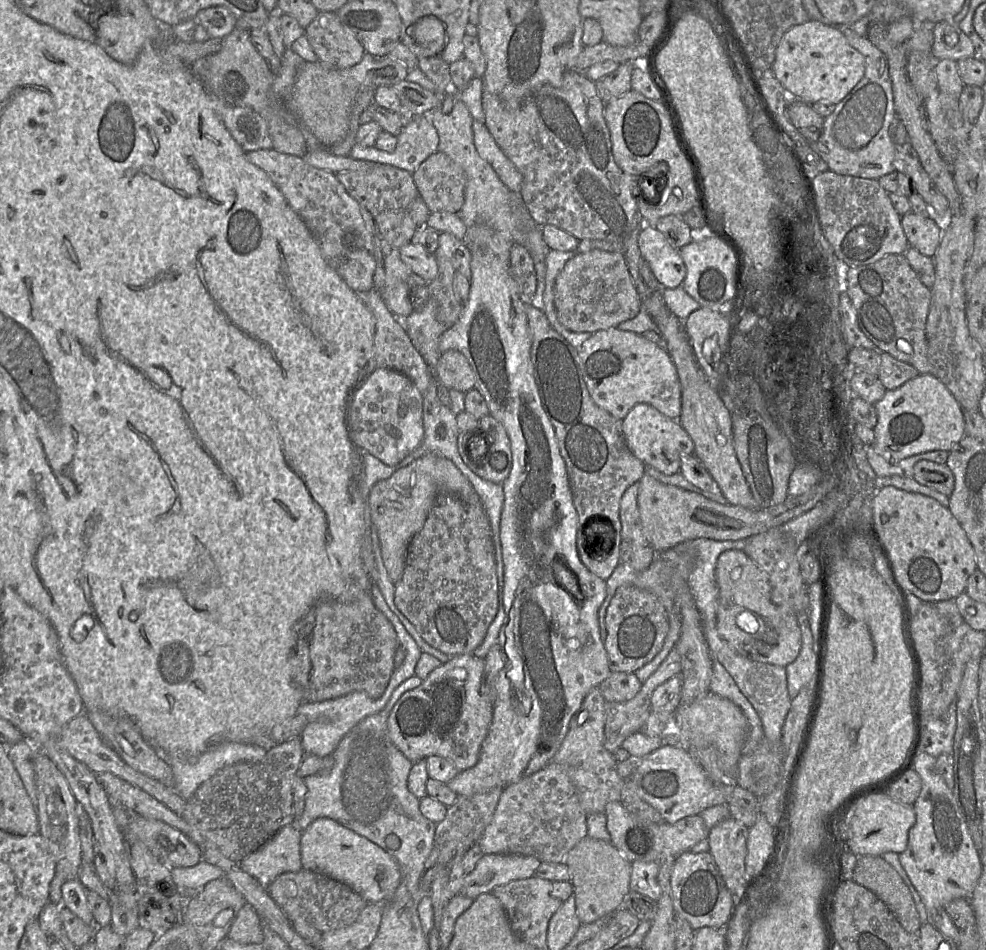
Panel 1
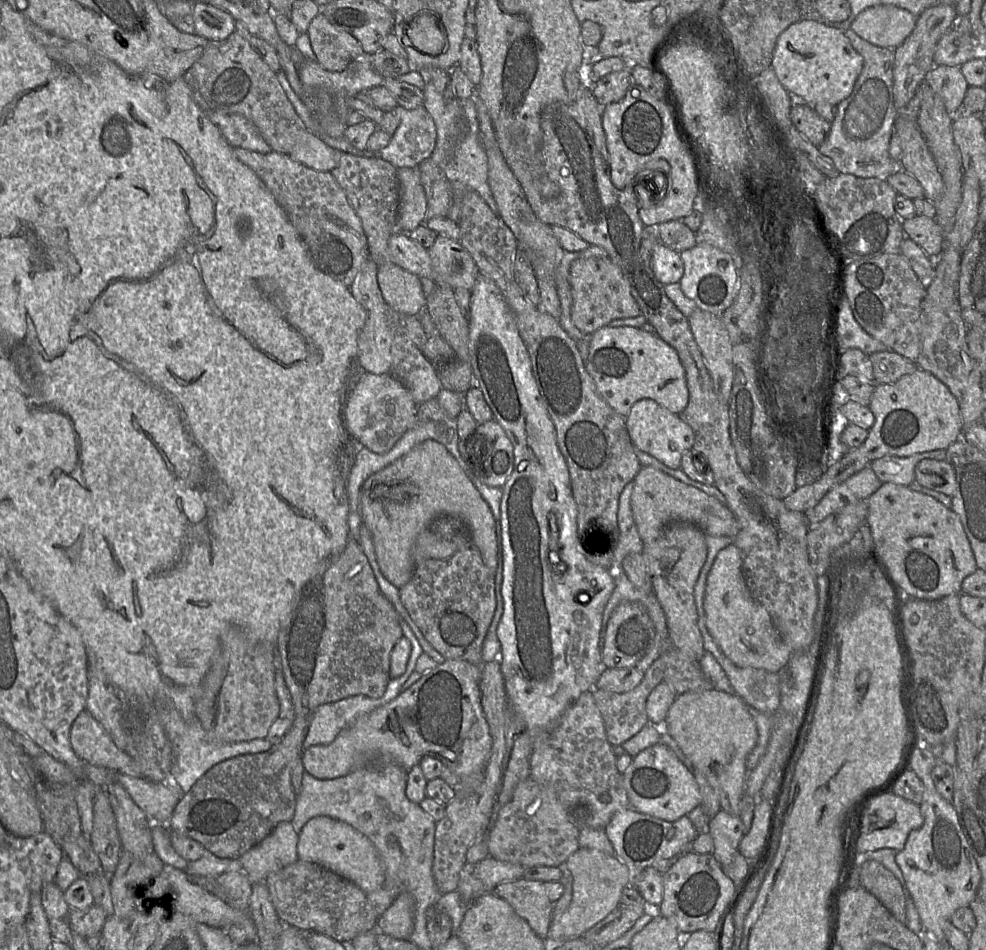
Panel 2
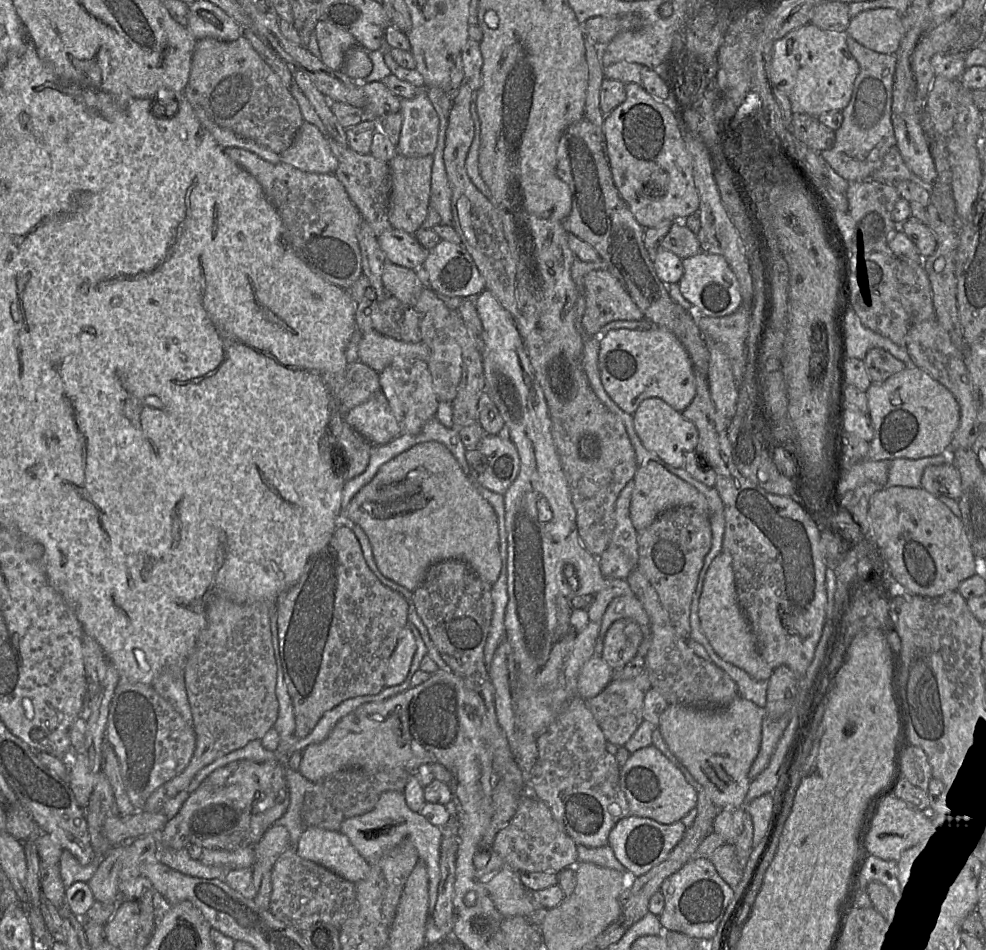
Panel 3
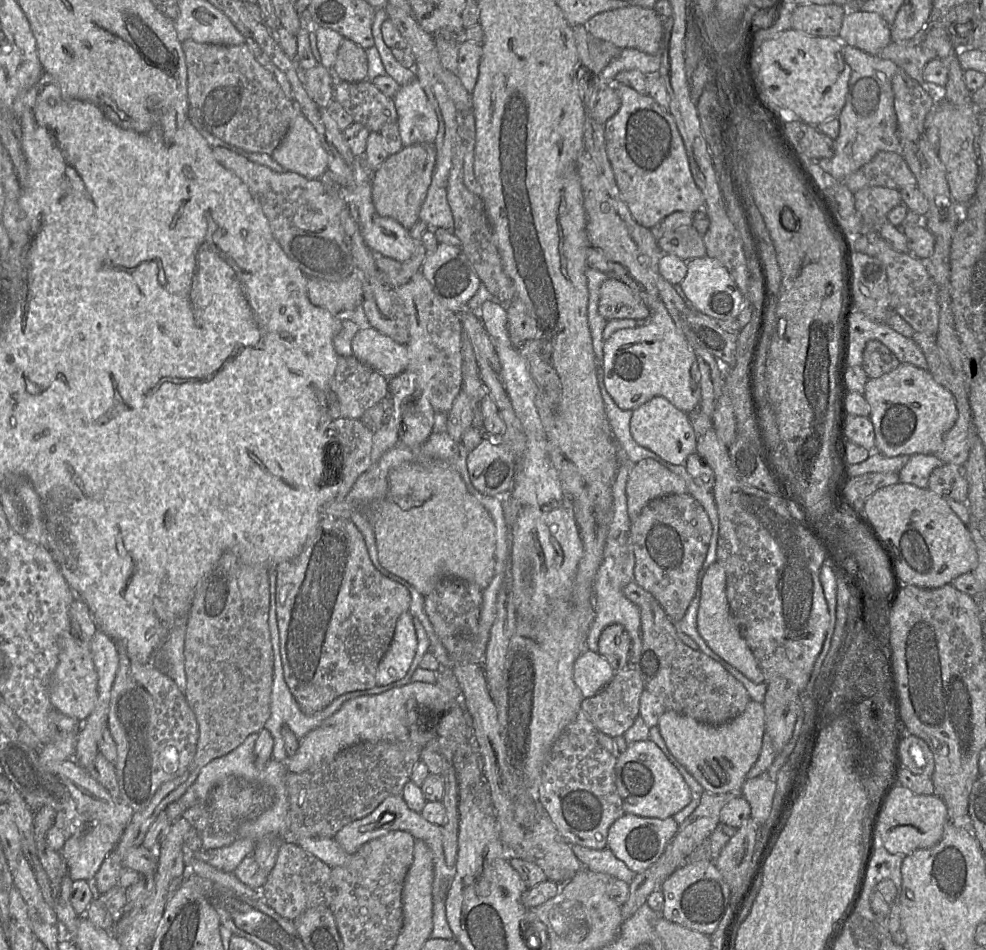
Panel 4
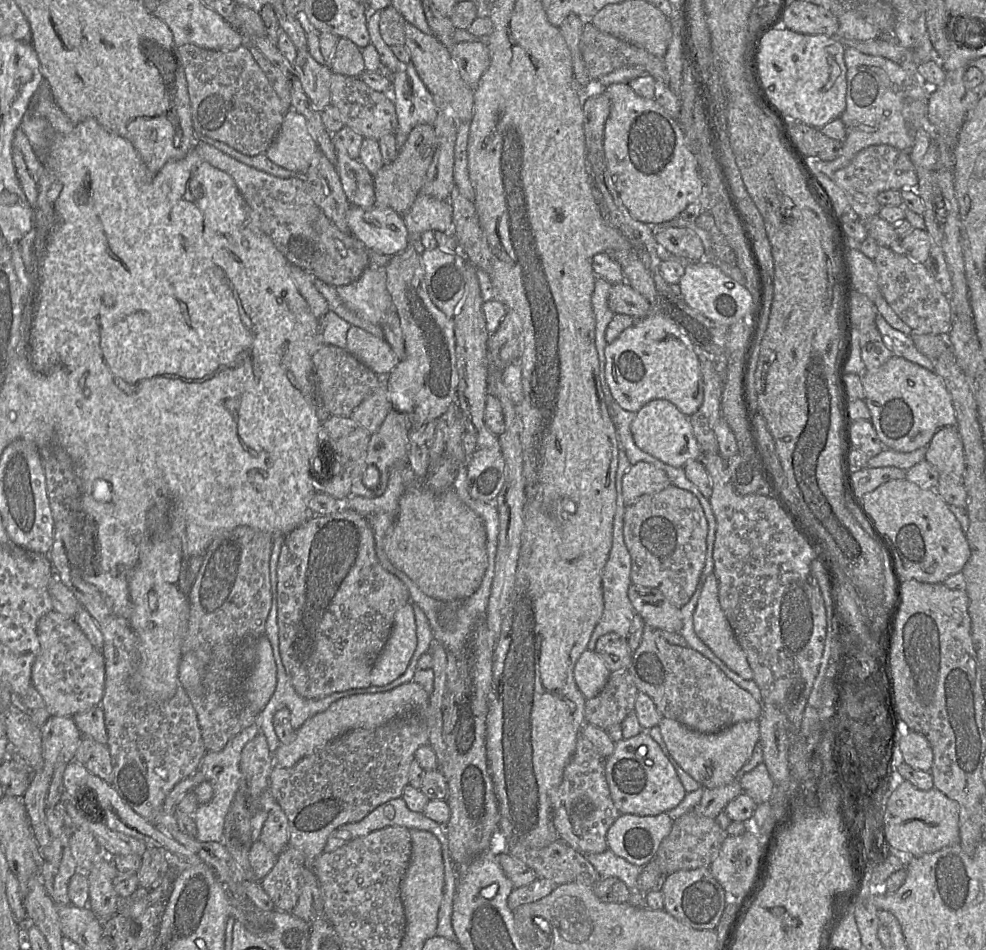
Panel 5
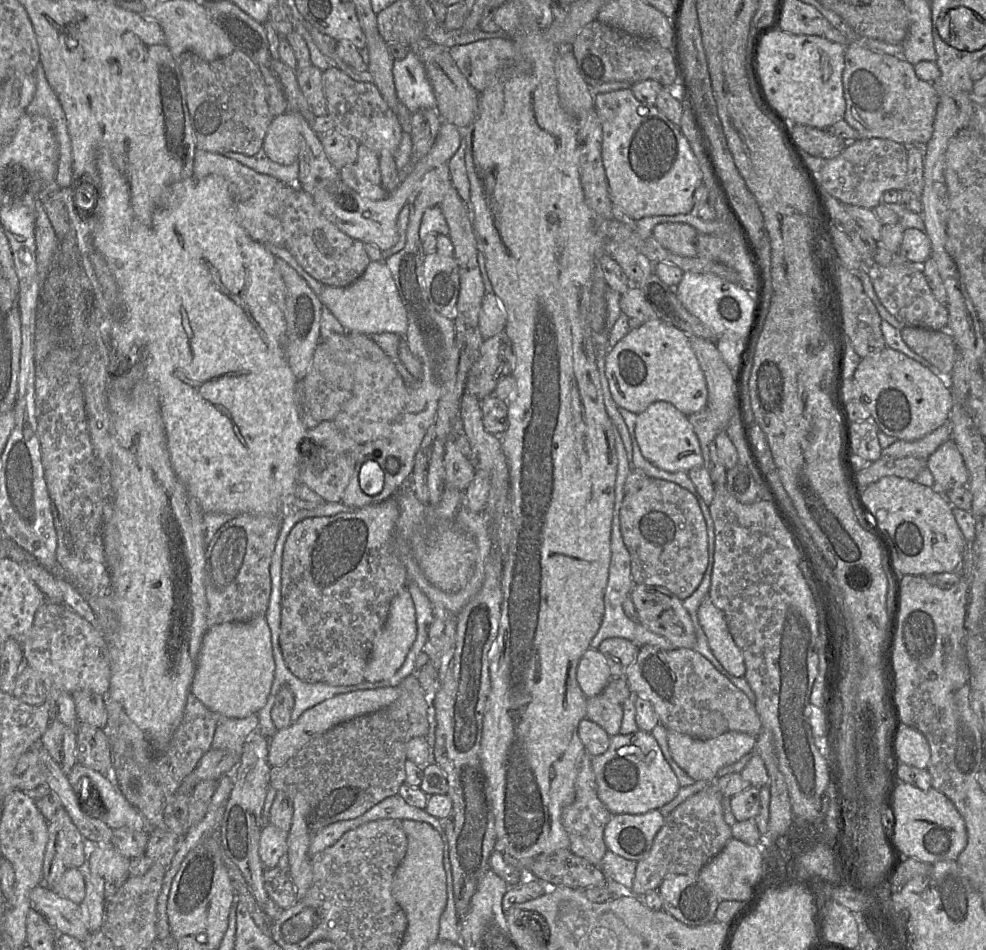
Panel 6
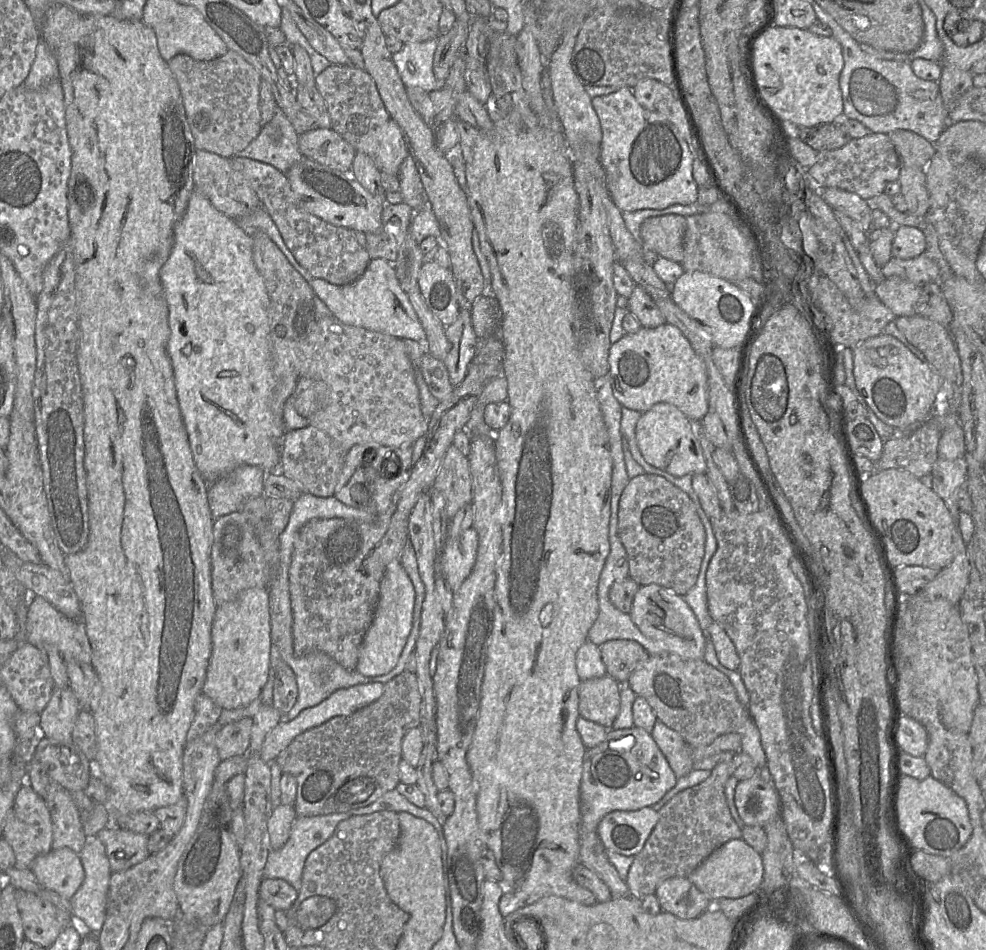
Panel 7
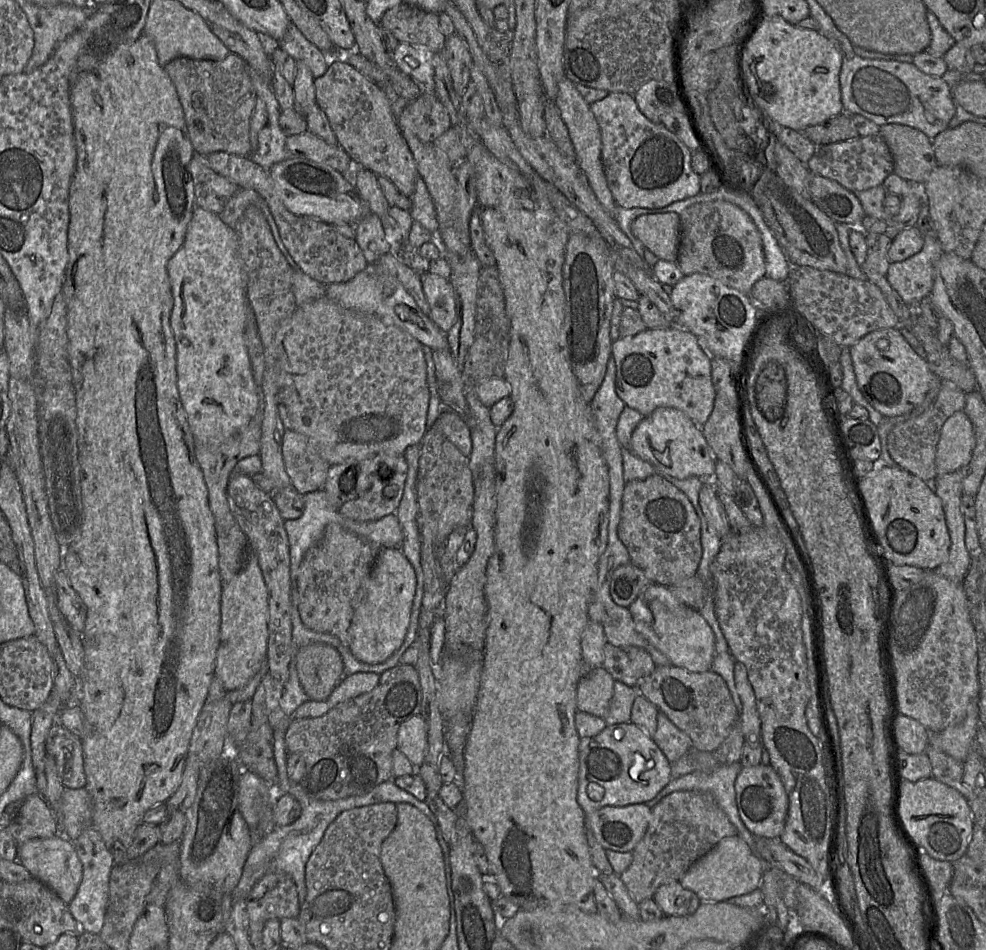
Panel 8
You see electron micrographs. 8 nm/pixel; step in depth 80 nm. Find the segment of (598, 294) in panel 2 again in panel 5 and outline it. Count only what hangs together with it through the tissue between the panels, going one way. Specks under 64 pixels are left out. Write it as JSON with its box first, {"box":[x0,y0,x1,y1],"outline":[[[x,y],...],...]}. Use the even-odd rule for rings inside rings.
{"box":[609,282,651,318],"outline":[[[627,282],[612,286],[609,307],[615,314],[631,317],[646,318],[651,313],[649,301]]]}

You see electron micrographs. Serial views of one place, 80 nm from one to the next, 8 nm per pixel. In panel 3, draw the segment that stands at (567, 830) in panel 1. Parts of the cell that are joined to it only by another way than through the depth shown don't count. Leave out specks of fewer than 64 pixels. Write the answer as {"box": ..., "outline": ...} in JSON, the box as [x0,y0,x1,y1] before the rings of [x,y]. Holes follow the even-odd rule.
{"box":[492,787,578,873],"outline":[[[528,787],[518,800],[511,820],[497,832],[492,849],[515,871],[551,871],[559,873],[578,862],[575,841],[554,818],[547,804],[537,798]]]}

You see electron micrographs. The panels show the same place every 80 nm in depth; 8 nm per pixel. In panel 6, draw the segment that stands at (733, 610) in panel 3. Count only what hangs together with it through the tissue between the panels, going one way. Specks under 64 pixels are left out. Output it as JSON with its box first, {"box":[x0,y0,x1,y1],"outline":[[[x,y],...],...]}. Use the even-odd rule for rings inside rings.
{"box":[697,596,744,677],"outline":[[[707,596],[699,606],[697,617],[713,655],[732,675],[744,677],[744,657],[728,629],[724,613]]]}

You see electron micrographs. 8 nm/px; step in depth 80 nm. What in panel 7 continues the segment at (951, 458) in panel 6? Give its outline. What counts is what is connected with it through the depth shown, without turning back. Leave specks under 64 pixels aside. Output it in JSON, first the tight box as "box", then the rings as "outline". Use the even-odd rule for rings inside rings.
{"box":[931,457,968,524],"outline":[[[939,457],[933,466],[931,475],[933,491],[943,499],[957,524],[961,512],[957,503],[957,493],[960,488],[966,488],[965,484],[968,480],[964,458],[948,460]]]}

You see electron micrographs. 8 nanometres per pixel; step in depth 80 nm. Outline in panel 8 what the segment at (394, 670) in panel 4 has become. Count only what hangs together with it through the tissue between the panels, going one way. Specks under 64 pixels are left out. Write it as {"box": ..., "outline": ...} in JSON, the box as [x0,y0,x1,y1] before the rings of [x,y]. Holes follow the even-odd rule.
{"box":[348,548,415,664],"outline":[[[380,548],[356,597],[348,630],[349,647],[357,660],[378,664],[399,649],[409,627],[415,589],[414,569],[402,551],[398,548]]]}

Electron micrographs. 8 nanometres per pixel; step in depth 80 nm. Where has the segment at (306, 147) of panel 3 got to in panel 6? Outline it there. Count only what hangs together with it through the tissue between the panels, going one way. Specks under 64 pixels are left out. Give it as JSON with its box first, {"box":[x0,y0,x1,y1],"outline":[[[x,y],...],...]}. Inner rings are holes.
{"box":[264,111,302,165],"outline":[[[291,111],[274,117],[264,138],[266,155],[274,162],[289,165],[298,160],[302,149],[299,117]]]}

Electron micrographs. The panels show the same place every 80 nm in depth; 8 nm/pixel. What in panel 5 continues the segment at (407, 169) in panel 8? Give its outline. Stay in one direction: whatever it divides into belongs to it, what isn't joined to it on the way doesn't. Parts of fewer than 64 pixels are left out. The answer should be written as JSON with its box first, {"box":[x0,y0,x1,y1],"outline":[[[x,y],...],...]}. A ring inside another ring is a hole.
{"box":[330,73,398,140],"outline":[[[332,73],[330,80],[331,105],[341,113],[345,126],[353,129],[364,138],[379,140],[382,135],[396,134],[398,120],[395,106],[389,95],[370,88],[358,77]]]}

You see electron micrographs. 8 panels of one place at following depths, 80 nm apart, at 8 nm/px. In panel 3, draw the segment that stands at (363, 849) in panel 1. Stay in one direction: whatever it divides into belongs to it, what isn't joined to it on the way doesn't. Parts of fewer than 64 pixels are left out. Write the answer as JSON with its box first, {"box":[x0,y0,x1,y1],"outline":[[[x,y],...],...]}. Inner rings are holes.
{"box":[296,827,370,883],"outline":[[[306,827],[296,845],[297,854],[356,883],[366,878],[370,864],[340,831]]]}

